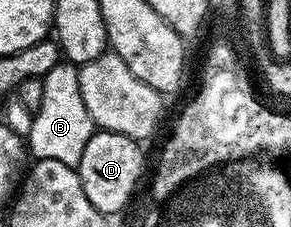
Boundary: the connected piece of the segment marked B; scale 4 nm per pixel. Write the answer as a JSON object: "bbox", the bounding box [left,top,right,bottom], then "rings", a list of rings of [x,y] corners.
{"bbox":[27,61,95,167],"rings":[[[61,61],[44,77],[43,101],[32,121],[27,134],[30,154],[37,159],[53,158],[67,166],[77,167],[85,144],[95,132],[95,124],[81,98],[79,70],[72,63]]]}

